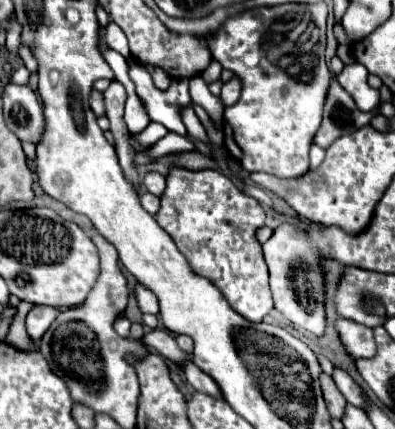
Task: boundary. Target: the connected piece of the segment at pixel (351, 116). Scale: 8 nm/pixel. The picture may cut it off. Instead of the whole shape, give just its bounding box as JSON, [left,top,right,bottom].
[314,77,378,147]

